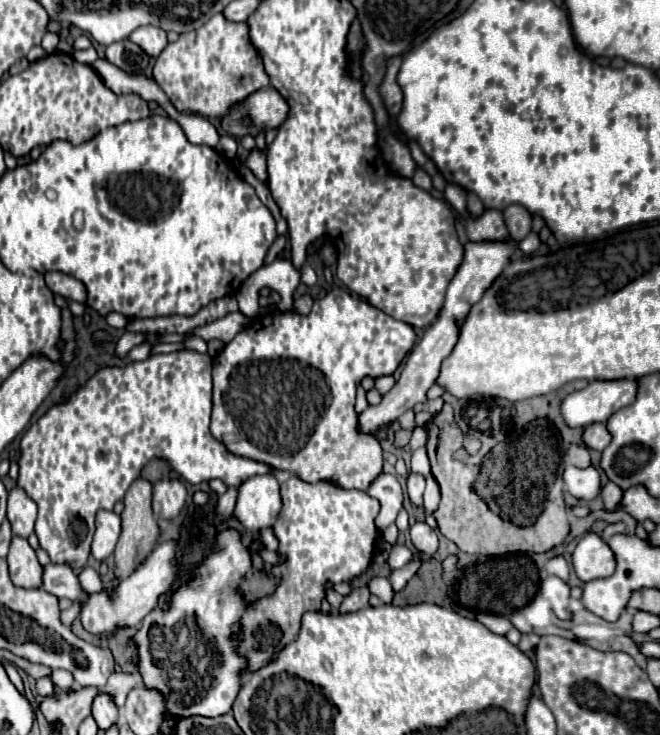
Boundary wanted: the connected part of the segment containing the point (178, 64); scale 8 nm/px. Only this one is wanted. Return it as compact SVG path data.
M220 13L204 23L204 27L182 33L176 43L168 43L156 59L154 79L178 111L204 117L224 117L232 103L242 101L252 91L270 83L260 55L256 55L256 49L248 43L248 25L228 23Z

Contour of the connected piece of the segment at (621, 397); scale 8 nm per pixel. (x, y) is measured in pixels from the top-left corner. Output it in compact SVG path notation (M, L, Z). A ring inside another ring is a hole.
M590 381L586 389L564 397L560 415L572 429L582 429L592 423L606 423L612 413L636 399L636 381Z

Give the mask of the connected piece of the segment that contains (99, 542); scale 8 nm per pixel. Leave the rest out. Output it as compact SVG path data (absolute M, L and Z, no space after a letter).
M100 511L96 515L96 535L92 541L92 555L96 559L106 559L112 555L116 541L120 537L120 515L114 511Z

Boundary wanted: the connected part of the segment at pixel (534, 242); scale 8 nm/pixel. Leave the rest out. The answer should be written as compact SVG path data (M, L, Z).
M528 233L528 235L526 235L526 239L522 239L518 247L522 249L522 253L524 253L524 255L532 255L532 253L538 249L538 245L540 245L538 235L536 235L536 233Z

